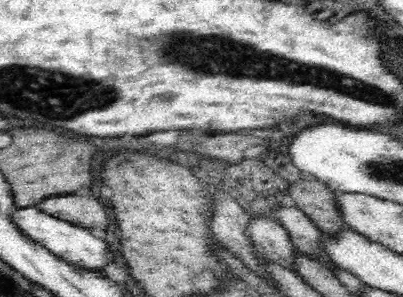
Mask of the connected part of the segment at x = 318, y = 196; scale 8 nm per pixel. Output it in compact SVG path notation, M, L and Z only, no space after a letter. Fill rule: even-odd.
M307 177L297 182L289 182L289 195L294 205L301 209L324 234L341 234L344 230L352 230L345 224L341 209L339 208L336 193L320 180Z

